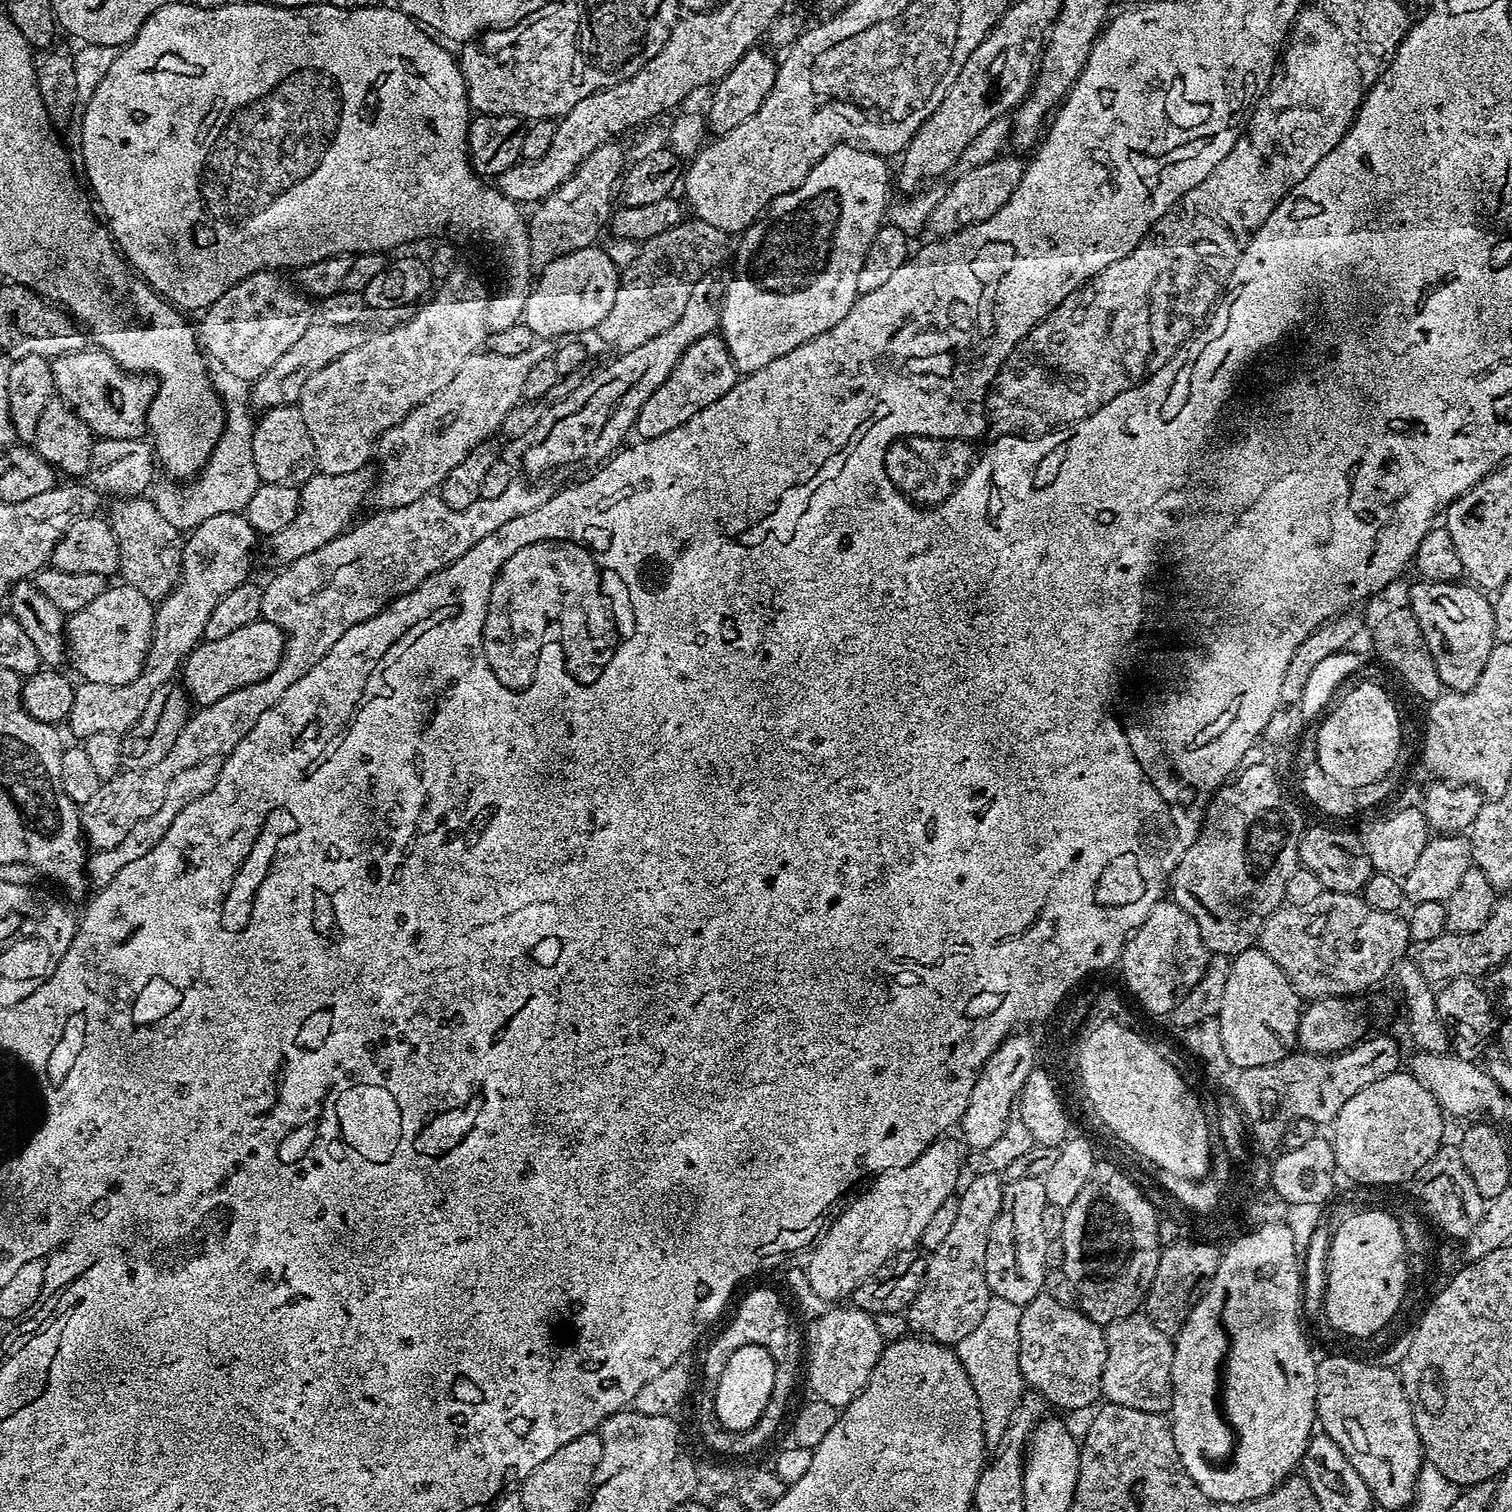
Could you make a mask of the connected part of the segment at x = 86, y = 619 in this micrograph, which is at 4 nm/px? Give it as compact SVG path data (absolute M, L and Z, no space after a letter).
M123 582L113 583L90 606L71 613L66 620L66 635L70 664L90 682L102 682L106 686L126 686L138 678L144 669L148 652L152 649L154 626L153 601L147 600L134 586Z

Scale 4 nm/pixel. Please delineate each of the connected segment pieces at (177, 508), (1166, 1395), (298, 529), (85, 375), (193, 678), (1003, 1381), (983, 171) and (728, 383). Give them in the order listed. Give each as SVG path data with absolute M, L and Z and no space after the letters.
M208 358L208 376L224 406L224 430L211 458L193 479L192 486L176 488L157 485L152 501L162 518L181 532L190 532L208 518L217 514L241 513L251 495L262 482L254 464L253 430L255 425L245 418L251 409L251 383L235 376L222 362Z
M1137 1314L1135 1316L1127 1316L1121 1320L1116 1320L1112 1324L1104 1328L1104 1337L1106 1338L1106 1366L1102 1370L1102 1382L1100 1390L1103 1399L1109 1404L1121 1404L1122 1406L1134 1406L1134 1410L1146 1410L1147 1412L1167 1413L1172 1407L1172 1350L1173 1341L1162 1330L1158 1330L1158 1326L1154 1326L1154 1322L1150 1322L1147 1315Z
M368 466L350 474L326 474L317 471L306 483L299 485L298 514L290 522L290 526L282 526L278 534L270 537L272 556L277 560L277 565L287 566L306 554L314 554L314 550L326 546L326 542L341 535L357 519L356 511L363 506L367 496L369 499L373 488L374 472Z
M99 350L71 352L55 357L52 373L56 396L66 401L97 437L138 440L145 435L148 410L156 398L156 377L127 372L121 364Z
M258 619L250 626L234 630L226 638L204 640L186 657L182 665L182 687L197 705L203 706L226 698L234 690L242 690L254 682L265 680L278 666L284 653L284 632L274 622Z
M989 1299L982 1322L978 1322L977 1328L966 1334L962 1342L954 1345L956 1357L960 1359L970 1378L970 1386L974 1386L974 1394L978 1394L978 1410L982 1410L984 1447L988 1450L999 1449L1004 1443L1008 1425L1020 1406L1020 1399L1026 1394L1026 1385L1018 1362L1020 1310L1021 1305L1014 1302Z
M1006 154L988 164L961 173L952 186L941 193L937 206L931 212L929 229L933 229L936 232L934 234L938 236L952 235L959 229L992 217L1006 204L1011 194L1017 189L1025 167L1025 161L1021 157Z
M719 335L698 338L698 342L694 342L694 346L690 346L686 354L682 354L682 358L678 358L678 366L670 370L666 382L662 382L662 386L658 386L658 390L654 390L654 394L646 398L642 410L638 410L635 435L642 440L658 438L677 426L682 426L682 422L690 422L690 418L694 418L698 410L706 410L710 402L718 402L718 398L726 394L726 390L736 385L737 379L734 362Z

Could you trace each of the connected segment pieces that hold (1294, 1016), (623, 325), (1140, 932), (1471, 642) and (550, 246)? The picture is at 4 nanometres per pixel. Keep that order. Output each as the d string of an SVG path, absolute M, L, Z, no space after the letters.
M1253 946L1231 957L1232 969L1226 982L1226 995L1222 997L1222 1010L1218 1017L1222 1030L1222 1047L1226 1049L1226 1058L1233 1069L1250 1066L1270 1066L1282 1058L1291 1056L1297 1047L1296 1031L1300 1025L1302 998L1290 986L1286 974L1278 970L1278 962L1270 958L1258 946Z
M690 218L681 221L670 230L655 235L654 238L643 241L637 258L630 266L624 268L619 275L619 288L614 298L614 304L606 318L598 325L596 336L606 344L610 344L617 351L628 351L636 346L642 346L657 334L670 329L678 322L679 315L694 288L704 275L713 273L726 254L727 233L718 230L705 220Z
M1165 898L1157 902L1154 910L1146 914L1146 922L1142 922L1142 926L1138 926L1138 930L1128 937L1120 951L1118 969L1124 975L1125 986L1146 1011L1167 1017L1174 1006L1186 998L1186 990L1202 978L1209 955L1202 942L1198 922L1194 922L1194 918L1190 918L1190 914L1186 914L1186 910L1182 910L1175 900Z
M1430 581L1416 582L1406 601L1422 630L1441 685L1453 692L1465 692L1476 685L1482 678L1486 658L1498 643L1493 601L1484 596L1487 595L1481 589L1468 582Z
M609 142L598 146L598 150L594 150L594 154L587 156L574 170L569 180L559 184L555 192L531 209L532 216L530 212L526 223L533 265L543 266L552 263L559 256L593 247L597 243L600 212L609 211L608 203L614 200L614 193L626 164L624 152L618 145L619 143Z

